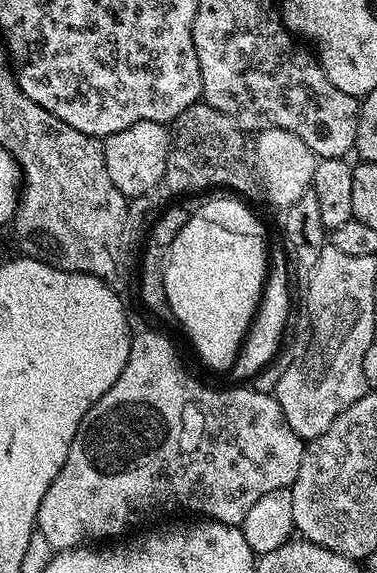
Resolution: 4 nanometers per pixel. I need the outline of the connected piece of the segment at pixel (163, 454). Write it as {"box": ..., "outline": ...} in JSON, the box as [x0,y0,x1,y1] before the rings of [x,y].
{"box":[36,332,306,550],"outline":[[[141,332],[132,337],[129,341],[129,353],[127,354],[127,366],[123,366],[123,374],[119,374],[119,378],[115,378],[115,386],[111,386],[111,390],[107,390],[107,394],[103,394],[103,398],[99,398],[99,402],[95,402],[95,406],[91,406],[91,410],[87,410],[87,414],[83,418],[83,422],[79,426],[79,430],[75,434],[75,438],[71,442],[71,446],[67,450],[67,458],[63,462],[63,466],[59,470],[59,474],[55,474],[55,482],[51,482],[51,486],[47,486],[47,494],[43,494],[43,502],[39,502],[39,514],[37,515],[36,531],[43,534],[43,538],[47,538],[47,542],[54,550],[64,550],[66,548],[79,548],[82,546],[92,545],[94,542],[105,542],[108,536],[117,536],[113,538],[121,538],[128,528],[140,529],[144,520],[153,520],[156,516],[161,516],[164,512],[173,512],[177,507],[186,508],[189,512],[197,512],[198,517],[218,520],[224,524],[235,524],[240,526],[243,518],[247,518],[247,510],[251,510],[251,506],[255,506],[255,502],[259,502],[259,498],[263,498],[263,494],[271,494],[271,490],[279,490],[280,488],[289,488],[295,482],[295,478],[299,474],[299,462],[303,462],[303,454],[305,453],[306,441],[299,438],[299,434],[295,434],[295,430],[291,430],[291,426],[287,426],[287,418],[283,414],[283,410],[279,406],[276,395],[267,392],[256,392],[252,386],[230,386],[226,392],[220,392],[217,388],[204,388],[199,381],[193,376],[185,373],[185,368],[181,365],[181,360],[177,357],[177,348],[164,336],[161,332]]]}

